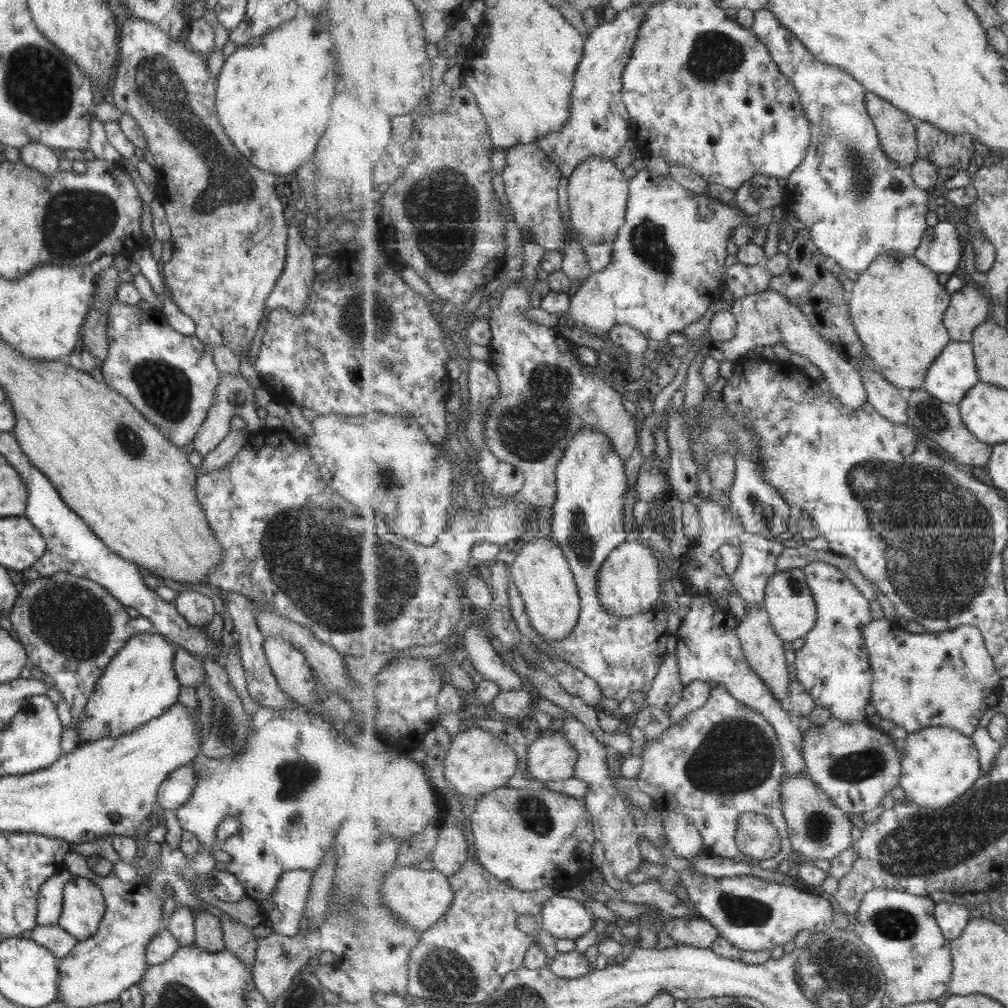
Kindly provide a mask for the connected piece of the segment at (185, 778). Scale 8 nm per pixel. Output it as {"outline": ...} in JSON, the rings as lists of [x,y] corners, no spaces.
{"outline":[[[191,765],[180,766],[167,775],[157,787],[156,802],[161,809],[174,811],[191,796],[196,785],[196,772]]]}

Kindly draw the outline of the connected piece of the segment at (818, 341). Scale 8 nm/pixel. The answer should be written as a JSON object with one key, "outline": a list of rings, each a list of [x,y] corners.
{"outline":[[[769,289],[768,291],[752,294],[733,302],[731,311],[738,320],[736,335],[731,340],[711,341],[703,345],[696,354],[708,354],[719,362],[723,360],[737,361],[747,355],[747,350],[759,350],[763,346],[782,344],[791,353],[800,354],[818,366],[830,385],[830,393],[838,395],[845,406],[852,409],[861,408],[868,402],[868,394],[858,368],[838,353],[833,345],[823,338],[823,335],[806,318],[804,312],[795,306],[784,294]]]}

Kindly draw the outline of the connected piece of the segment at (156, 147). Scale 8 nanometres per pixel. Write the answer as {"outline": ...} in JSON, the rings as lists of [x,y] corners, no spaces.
{"outline":[[[129,18],[119,26],[118,34],[118,57],[116,58],[115,74],[111,82],[111,88],[107,92],[107,98],[113,106],[120,110],[121,114],[127,113],[133,117],[136,125],[143,131],[147,139],[147,150],[152,154],[155,167],[150,169],[152,180],[157,186],[156,199],[163,207],[170,232],[172,246],[172,257],[163,265],[163,282],[165,291],[177,308],[188,316],[194,324],[194,336],[203,344],[211,346],[226,346],[236,355],[245,352],[248,358],[249,342],[253,340],[253,334],[263,318],[265,301],[269,293],[273,290],[276,280],[282,273],[284,260],[286,257],[287,228],[285,216],[283,216],[283,206],[279,203],[279,196],[275,194],[275,176],[271,173],[263,172],[255,168],[239,151],[231,144],[223,129],[218,125],[216,119],[214,96],[215,82],[217,80],[209,77],[206,69],[206,57],[193,52],[188,48],[184,41],[171,40],[167,34],[159,30],[152,23]]]}

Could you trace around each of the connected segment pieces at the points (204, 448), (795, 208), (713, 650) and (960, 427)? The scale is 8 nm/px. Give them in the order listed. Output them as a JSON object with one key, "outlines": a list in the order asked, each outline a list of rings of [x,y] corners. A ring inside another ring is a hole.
{"outlines":[[[[239,372],[236,374],[220,374],[219,384],[216,386],[212,405],[207,411],[205,420],[201,423],[201,427],[197,430],[191,446],[193,451],[199,456],[205,457],[211,450],[215,449],[230,430],[230,418],[233,415],[240,416],[245,421],[246,430],[250,434],[259,432],[264,428],[264,421],[257,417],[255,413],[256,403],[253,396],[253,390]]],[[[769,10],[755,11],[753,32],[763,41],[779,68],[794,83],[810,119],[812,141],[805,161],[790,174],[784,186],[784,200],[790,212],[806,226],[814,243],[843,270],[858,274],[869,270],[877,258],[891,252],[915,256],[927,226],[927,212],[934,209],[930,191],[914,181],[909,168],[902,167],[883,150],[878,127],[866,107],[867,90],[842,67],[821,62]]],[[[704,595],[690,598],[688,611],[683,615],[680,626],[676,630],[677,643],[674,655],[679,661],[681,682],[685,685],[693,680],[725,685],[735,698],[753,707],[763,714],[778,734],[784,752],[786,774],[790,772],[806,772],[804,757],[804,733],[797,727],[796,718],[789,712],[787,704],[781,703],[771,689],[764,684],[762,678],[751,668],[742,647],[737,629],[740,621],[728,610],[717,614],[712,601]]],[[[924,388],[913,389],[908,399],[908,415],[909,424],[913,429],[937,443],[941,449],[955,458],[956,462],[969,464],[969,466],[983,466],[983,472],[986,471],[991,456],[994,454],[994,446],[981,442],[968,430],[962,419],[959,405],[943,402]]]]}

